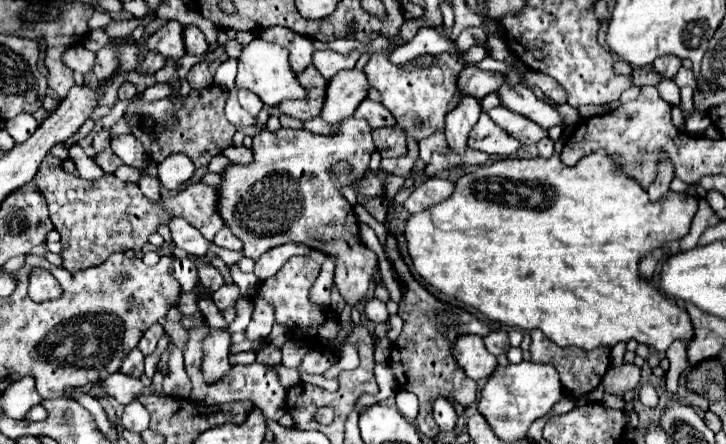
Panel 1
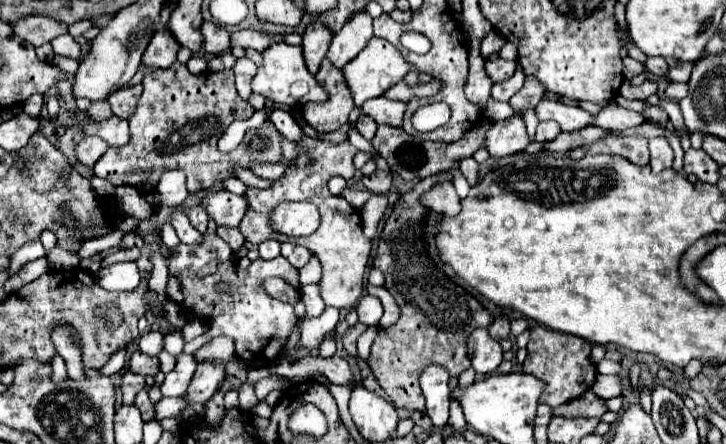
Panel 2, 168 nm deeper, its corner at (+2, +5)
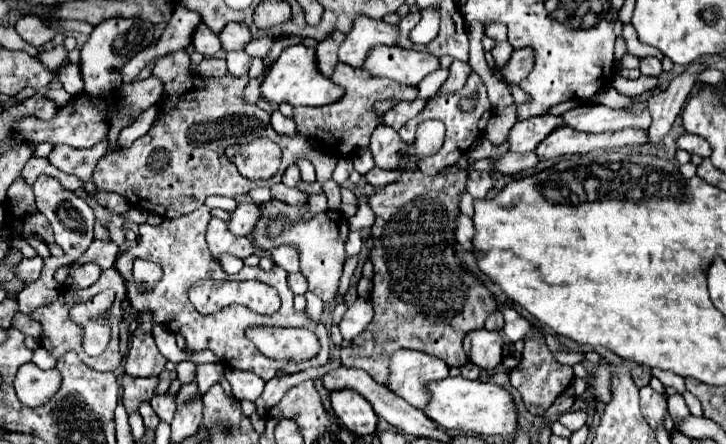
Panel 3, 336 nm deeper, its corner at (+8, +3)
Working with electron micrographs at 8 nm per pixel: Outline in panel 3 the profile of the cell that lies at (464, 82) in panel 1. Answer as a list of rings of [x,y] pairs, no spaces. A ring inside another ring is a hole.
[[[516,49],[504,67],[498,67],[498,73],[508,83],[518,83],[524,79],[532,69],[532,51],[530,49]]]

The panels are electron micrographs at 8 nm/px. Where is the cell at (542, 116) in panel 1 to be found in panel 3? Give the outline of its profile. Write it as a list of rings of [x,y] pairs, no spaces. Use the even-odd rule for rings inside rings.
[[[576,105],[574,109],[560,115],[564,125],[582,133],[598,135],[598,133],[614,133],[628,127],[648,129],[650,113],[644,111],[640,115],[626,113],[622,109],[610,109],[604,105]]]

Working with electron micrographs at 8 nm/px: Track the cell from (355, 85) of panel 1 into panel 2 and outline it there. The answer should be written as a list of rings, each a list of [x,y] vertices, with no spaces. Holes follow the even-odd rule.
[[[372,37],[370,43],[368,43],[368,47],[362,49],[362,53],[344,67],[346,83],[348,83],[350,91],[352,91],[356,107],[360,107],[366,99],[384,95],[392,85],[396,85],[398,81],[402,81],[408,73],[410,73],[410,63],[406,63],[406,59],[402,57],[402,53],[394,45],[386,43],[380,37]]]

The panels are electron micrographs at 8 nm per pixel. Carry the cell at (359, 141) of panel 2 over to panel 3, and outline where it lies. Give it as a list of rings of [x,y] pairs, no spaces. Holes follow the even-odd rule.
[[[368,147],[366,149],[356,149],[354,155],[352,155],[352,161],[354,161],[354,169],[362,175],[368,173],[374,167],[374,157],[372,157]]]

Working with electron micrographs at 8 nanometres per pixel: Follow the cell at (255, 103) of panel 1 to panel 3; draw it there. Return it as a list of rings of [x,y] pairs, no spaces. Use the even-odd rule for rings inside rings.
[[[230,51],[228,57],[228,71],[236,77],[244,77],[248,75],[248,69],[250,69],[250,57],[244,53],[244,51]]]

